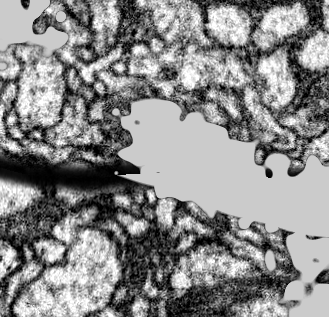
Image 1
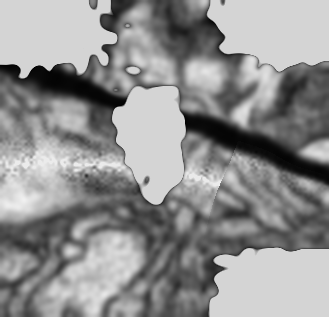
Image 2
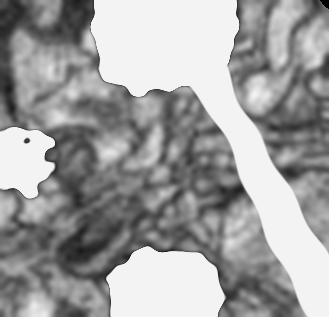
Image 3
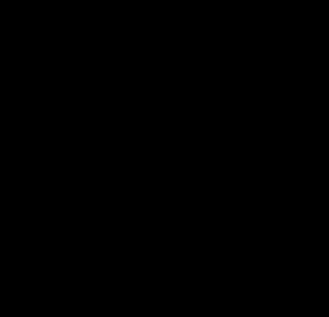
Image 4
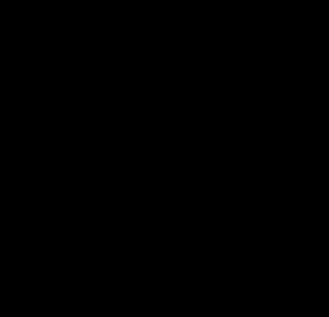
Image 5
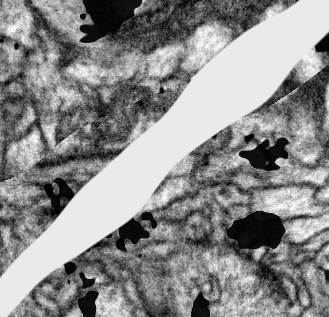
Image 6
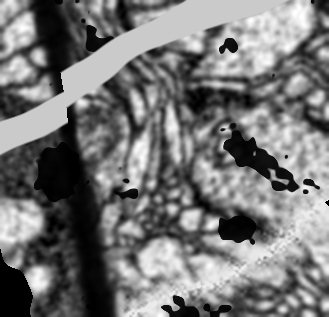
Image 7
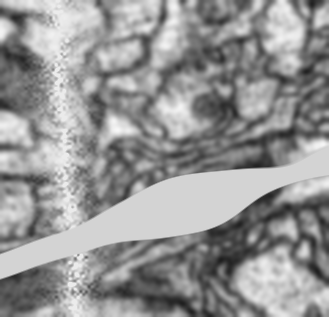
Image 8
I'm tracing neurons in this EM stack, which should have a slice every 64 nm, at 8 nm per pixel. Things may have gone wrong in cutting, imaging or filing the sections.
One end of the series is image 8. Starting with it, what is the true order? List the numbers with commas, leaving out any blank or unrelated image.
8, 2, 1, 3, 7, 6

